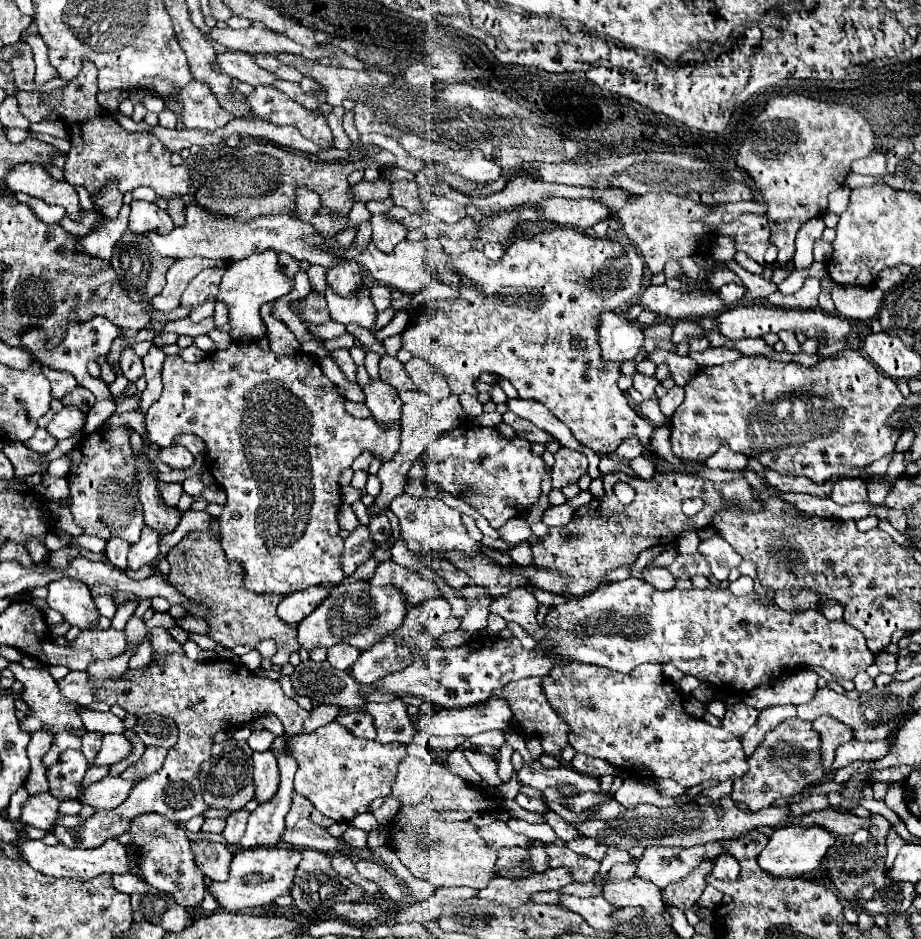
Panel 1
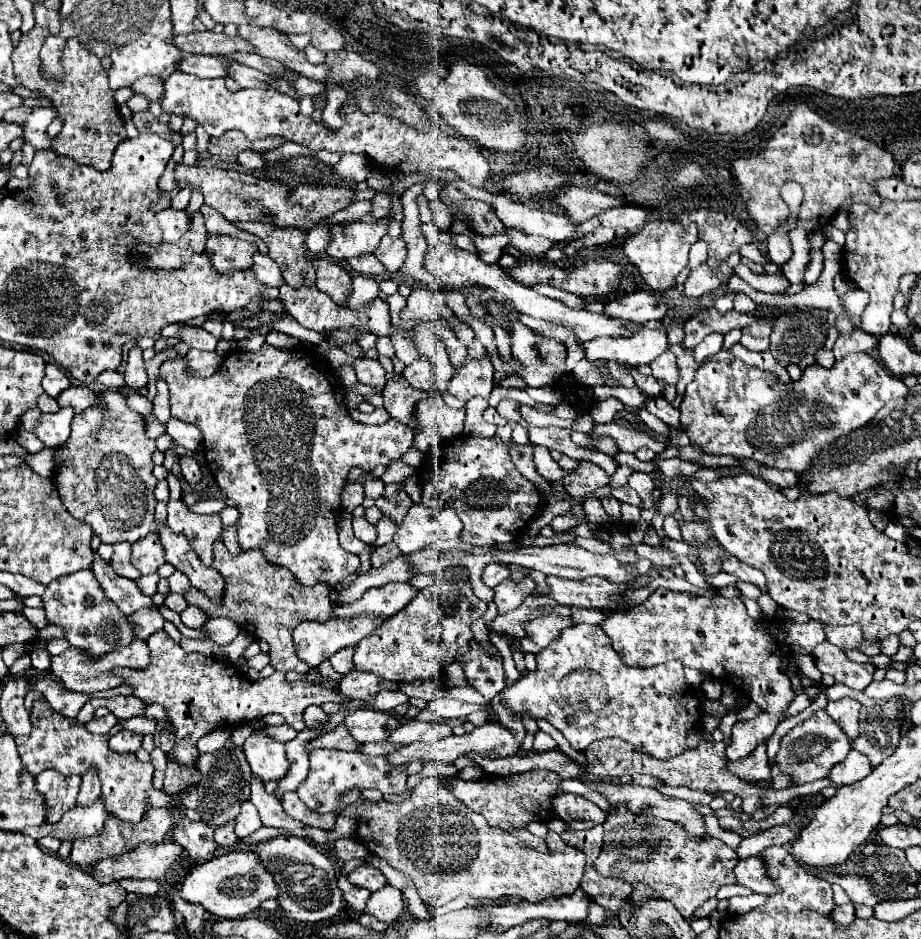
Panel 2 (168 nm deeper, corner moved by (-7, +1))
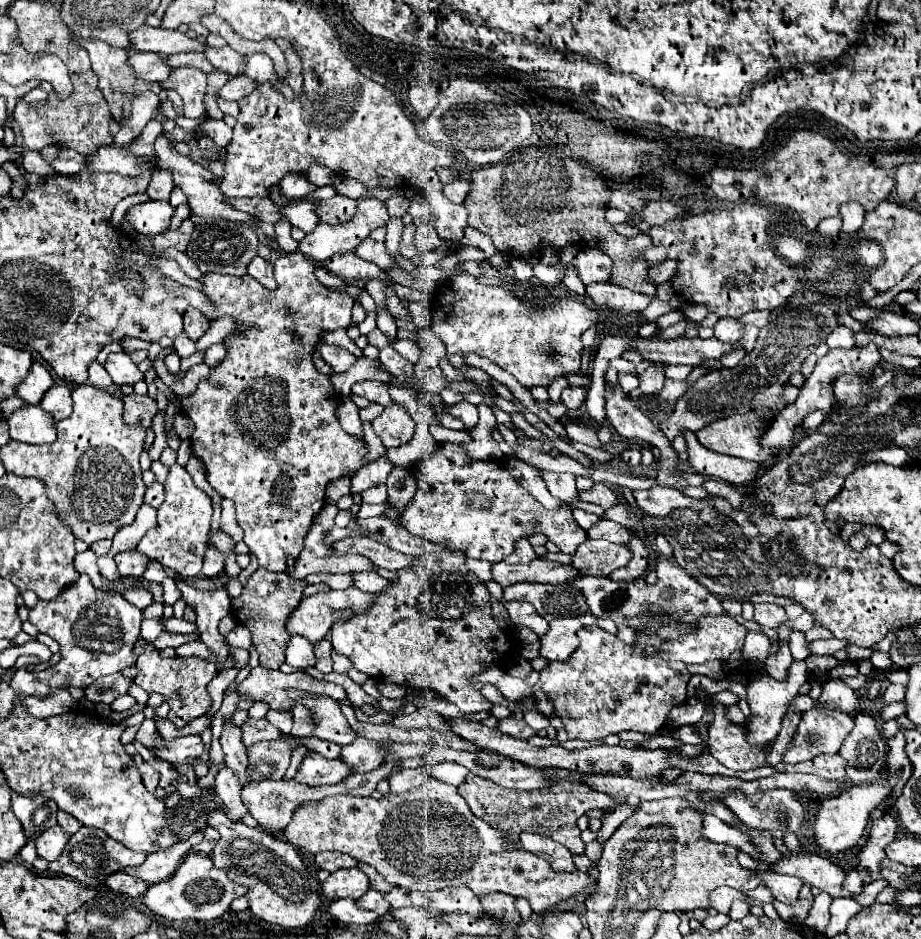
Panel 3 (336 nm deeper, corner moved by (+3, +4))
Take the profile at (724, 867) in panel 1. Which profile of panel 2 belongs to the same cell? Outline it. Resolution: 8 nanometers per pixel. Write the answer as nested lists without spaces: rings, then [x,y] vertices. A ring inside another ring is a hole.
[[[760,857],[742,859],[736,865],[734,873],[736,873],[738,883],[752,889],[754,893],[764,893],[764,895],[780,893],[778,883],[774,879],[768,879],[768,873],[764,869],[764,859],[760,859]]]

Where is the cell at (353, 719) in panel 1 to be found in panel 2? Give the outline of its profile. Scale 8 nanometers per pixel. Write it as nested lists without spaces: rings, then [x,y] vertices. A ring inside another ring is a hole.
[[[344,725],[334,727],[332,731],[312,739],[312,743],[308,743],[308,751],[316,749],[316,747],[324,747],[324,749],[344,749],[344,751],[356,751],[360,747],[360,743],[356,743],[356,739],[352,739],[352,735],[348,733],[348,729]]]

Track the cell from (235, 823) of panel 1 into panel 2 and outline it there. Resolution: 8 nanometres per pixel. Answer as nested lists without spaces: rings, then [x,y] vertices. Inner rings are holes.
[[[244,801],[242,803],[242,811],[236,817],[236,835],[240,839],[244,839],[244,837],[252,835],[260,827],[262,827],[262,821],[260,821],[260,815],[258,815],[256,807],[250,801]]]

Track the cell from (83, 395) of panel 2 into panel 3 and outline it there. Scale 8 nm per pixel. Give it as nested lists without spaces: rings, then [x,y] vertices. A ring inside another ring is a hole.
[[[52,386],[44,394],[40,408],[48,410],[56,422],[64,420],[72,412],[72,390],[68,386]]]

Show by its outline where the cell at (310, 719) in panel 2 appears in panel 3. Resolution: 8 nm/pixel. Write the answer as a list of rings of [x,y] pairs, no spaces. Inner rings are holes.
[[[292,708],[292,720],[294,720],[294,726],[292,726],[292,736],[298,736],[298,738],[306,738],[306,736],[312,736],[312,732],[316,730],[314,726],[314,716],[310,716],[312,712],[308,708],[300,710],[300,708]]]

